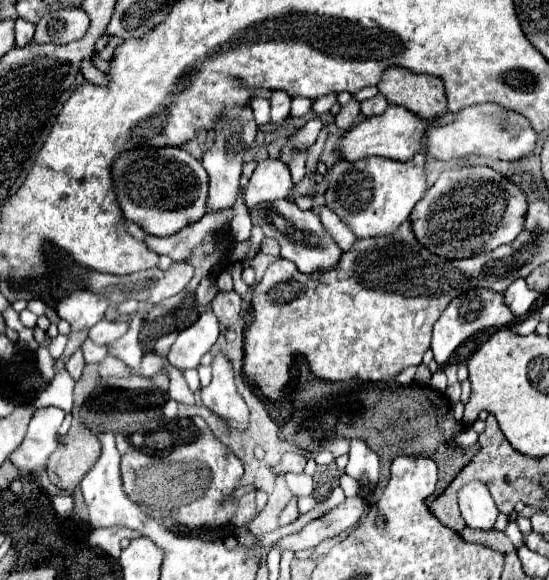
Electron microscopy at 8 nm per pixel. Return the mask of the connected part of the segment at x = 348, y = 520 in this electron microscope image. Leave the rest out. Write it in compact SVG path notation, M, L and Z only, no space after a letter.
M362 496L346 498L342 504L338 504L332 512L324 514L322 518L316 518L308 522L302 530L287 535L277 541L271 548L279 547L283 552L287 549L304 550L320 544L326 538L334 538L342 534L344 530L356 526L362 516L366 514L366 500Z

